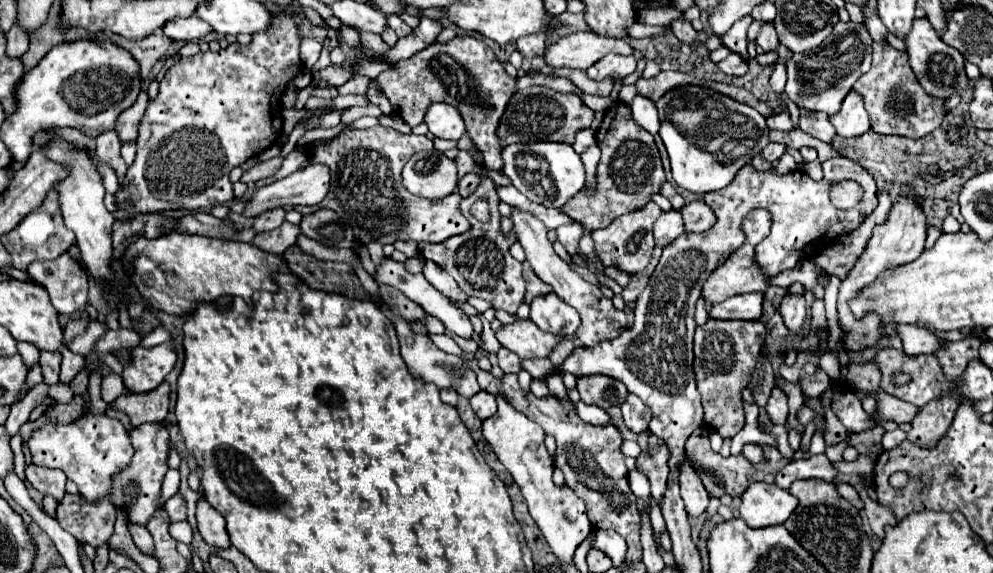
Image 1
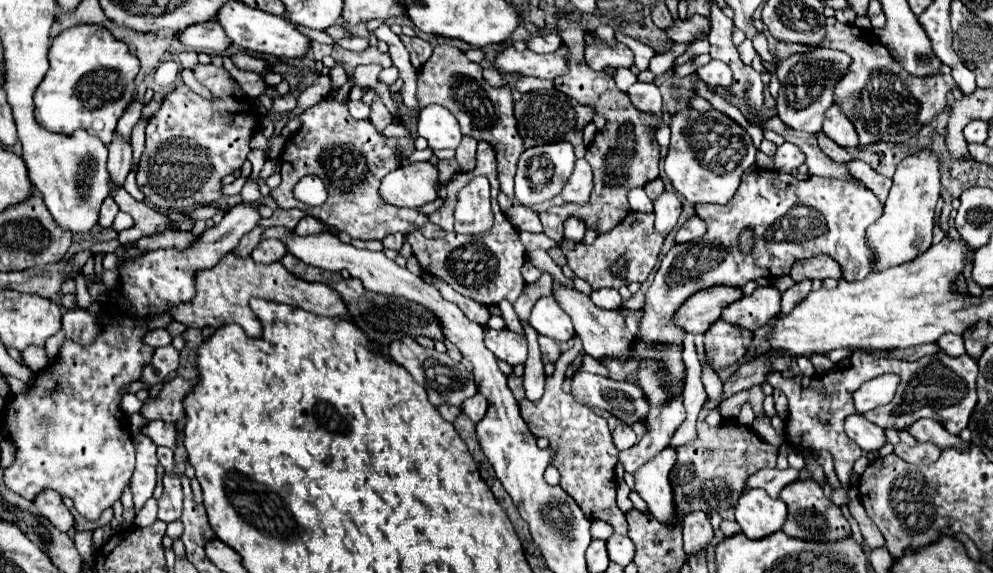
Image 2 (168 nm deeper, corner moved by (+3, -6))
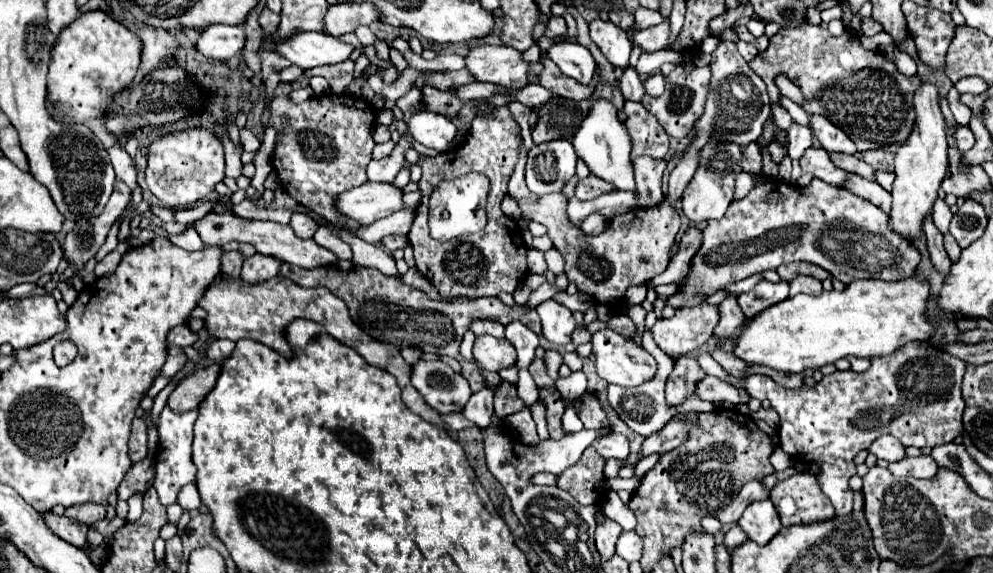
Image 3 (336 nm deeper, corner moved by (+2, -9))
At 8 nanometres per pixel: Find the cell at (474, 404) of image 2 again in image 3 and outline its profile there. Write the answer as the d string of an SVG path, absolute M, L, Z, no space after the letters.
M485 387L485 389L473 393L461 413L469 421L473 421L477 427L485 429L491 423L491 415L493 415L493 391Z

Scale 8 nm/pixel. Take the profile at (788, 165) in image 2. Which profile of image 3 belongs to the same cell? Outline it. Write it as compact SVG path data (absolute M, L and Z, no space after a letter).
M809 147L799 163L803 171L813 173L813 177L833 187L845 187L847 183L847 173L833 165L833 161L829 159L829 153L823 147Z

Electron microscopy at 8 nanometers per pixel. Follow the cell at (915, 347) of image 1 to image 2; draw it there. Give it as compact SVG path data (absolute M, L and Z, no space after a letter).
M944 334L944 338L940 338L938 342L940 352L948 354L948 356L962 356L964 354L964 342L962 336L954 336L954 334Z

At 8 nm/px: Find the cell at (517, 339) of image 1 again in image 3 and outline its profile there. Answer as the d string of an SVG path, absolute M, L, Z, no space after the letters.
M483 335L475 339L473 359L485 371L501 371L505 367L515 365L517 353L515 353L515 347L507 339Z

